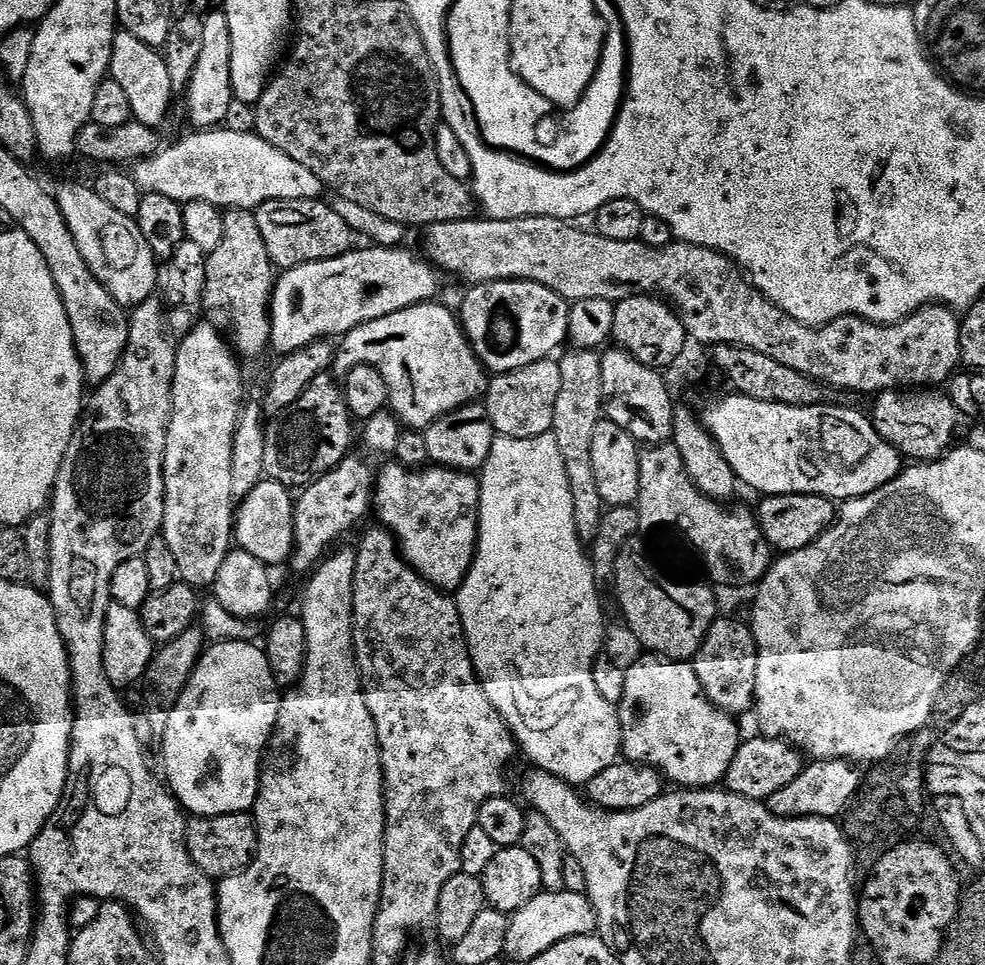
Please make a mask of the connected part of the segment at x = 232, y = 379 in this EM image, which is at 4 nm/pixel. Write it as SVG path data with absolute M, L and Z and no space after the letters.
M203 322L188 332L188 337L176 348L176 369L172 371L172 410L168 413L168 432L164 435L164 527L162 540L174 556L176 571L183 583L191 584L197 590L215 585L218 570L222 570L222 562L227 558L234 544L234 499L230 492L231 446L236 421L240 417L244 400L244 380L240 377L240 368L236 365L237 357L230 347L229 341L220 337L221 329L212 322Z

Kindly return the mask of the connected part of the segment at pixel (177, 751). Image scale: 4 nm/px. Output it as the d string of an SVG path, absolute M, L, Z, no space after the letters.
M221 640L201 655L172 711L163 721L166 784L180 801L181 808L192 816L221 816L255 809L260 765L278 722L281 699L270 662L259 643Z

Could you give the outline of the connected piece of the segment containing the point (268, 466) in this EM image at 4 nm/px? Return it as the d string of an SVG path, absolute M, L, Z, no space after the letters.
M331 375L316 376L306 390L286 410L275 413L264 429L264 470L263 475L270 480L277 480L289 490L300 490L312 483L317 476L325 476L334 466L343 462L349 455L352 444L352 424L354 417L344 401L344 394L339 383L331 380Z

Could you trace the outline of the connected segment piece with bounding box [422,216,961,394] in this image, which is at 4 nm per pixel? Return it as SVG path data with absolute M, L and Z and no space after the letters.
M519 216L513 220L483 219L446 222L445 226L452 228L448 232L452 234L442 234L444 238L438 240L431 234L430 238L422 238L423 255L441 273L449 272L465 280L468 286L493 284L496 280L529 280L554 290L569 302L586 298L606 298L615 302L631 296L663 298L675 308L676 315L684 323L685 333L691 339L693 336L698 343L707 346L729 344L758 350L758 354L766 354L766 358L774 358L774 362L782 362L782 366L790 366L790 370L798 370L798 374L806 374L829 389L845 388L848 392L871 394L932 390L942 386L938 384L947 385L953 373L961 367L961 321L953 309L945 308L942 304L927 304L897 324L872 324L860 316L843 316L823 328L808 328L771 304L723 253L679 242L667 244L665 248L650 248L640 240L614 242L610 238L602 238L595 230L583 232L575 228L575 223L549 216Z

